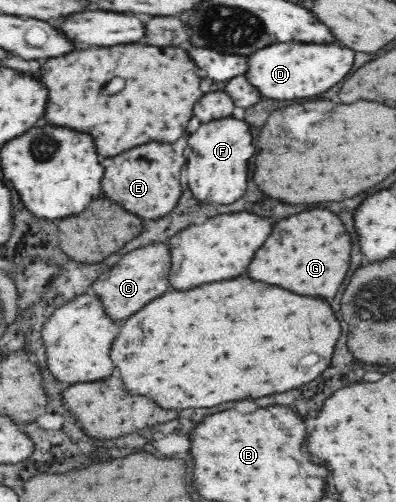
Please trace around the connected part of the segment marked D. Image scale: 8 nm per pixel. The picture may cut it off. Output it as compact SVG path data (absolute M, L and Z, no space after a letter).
M279 42L247 56L247 82L267 98L293 100L321 94L341 82L353 64L353 50L341 46Z

